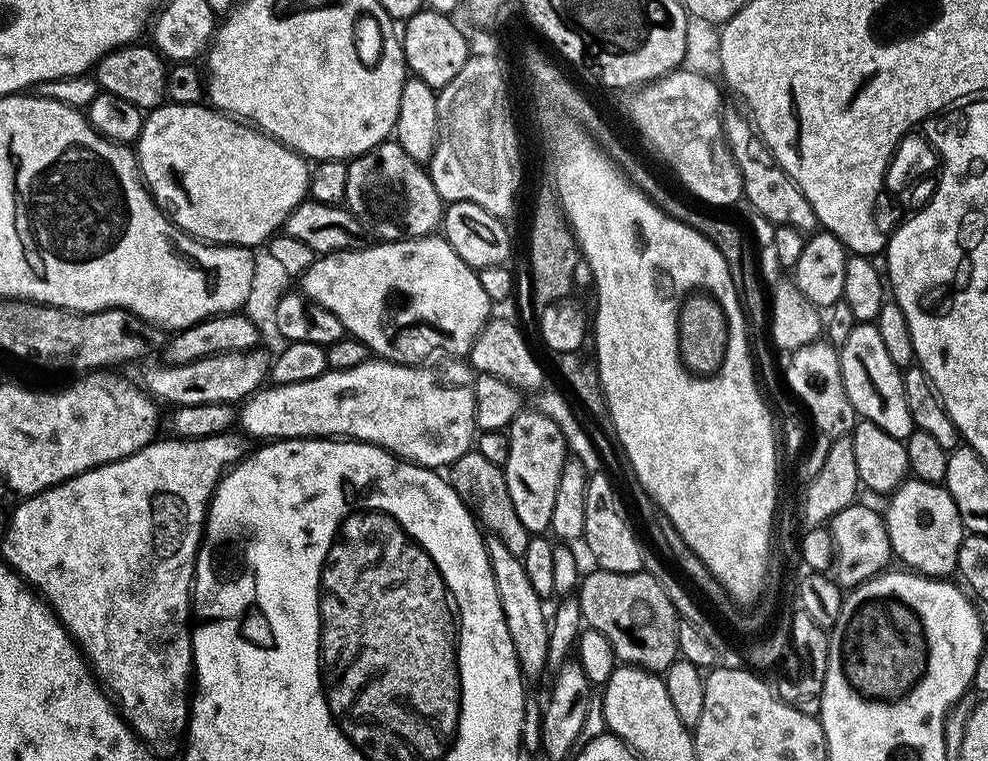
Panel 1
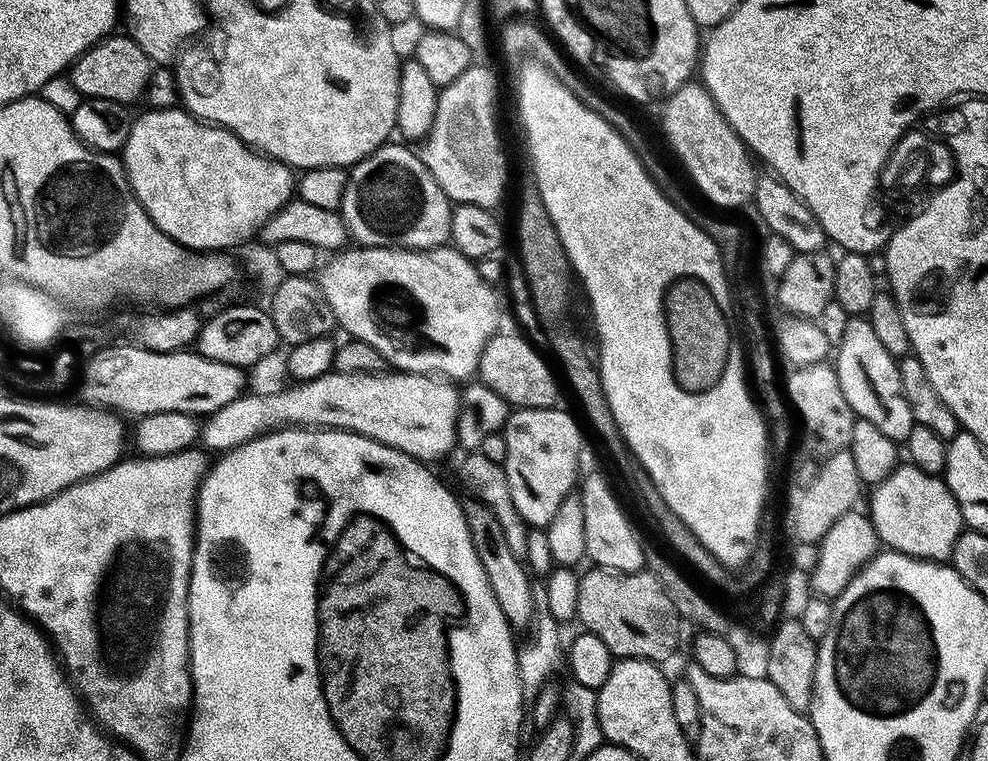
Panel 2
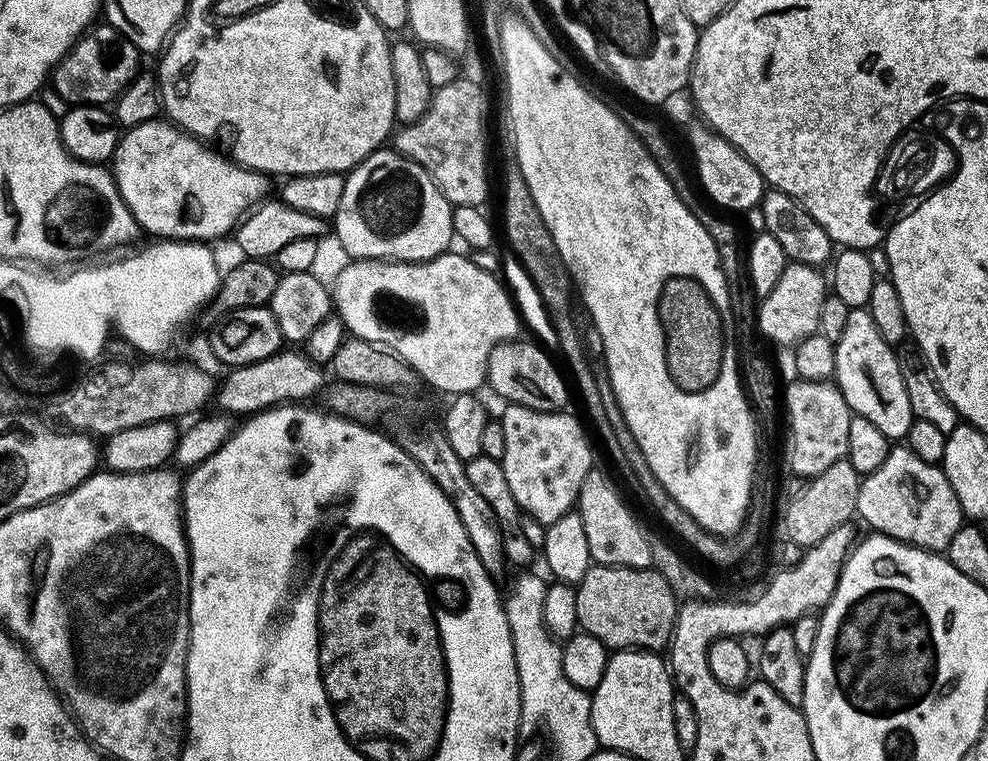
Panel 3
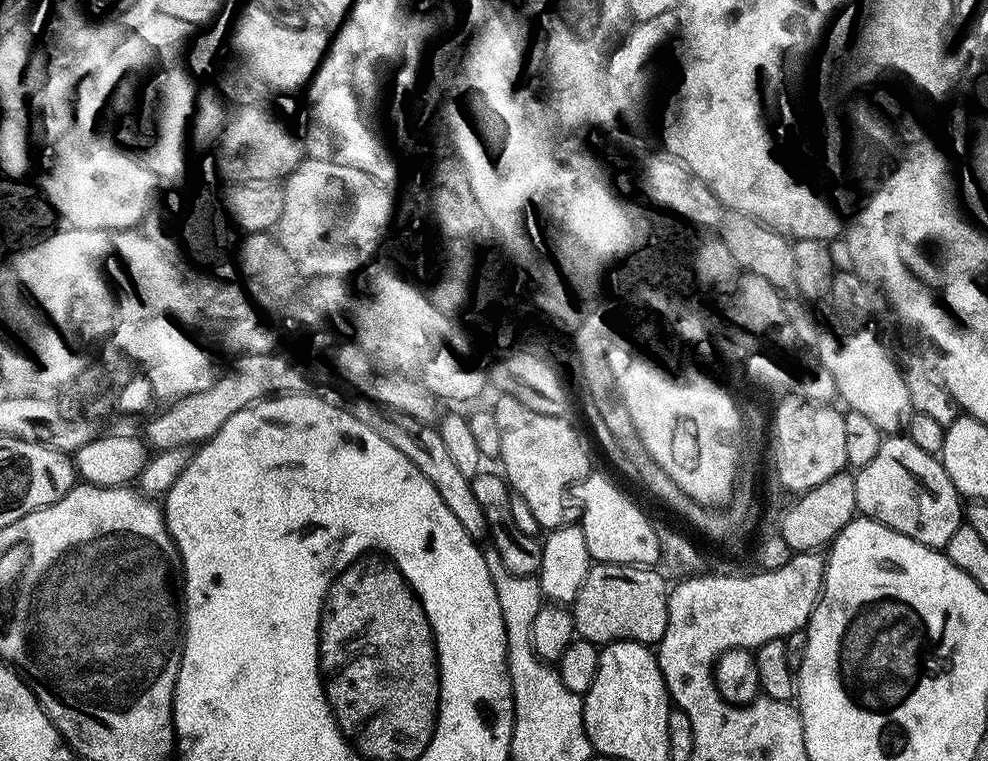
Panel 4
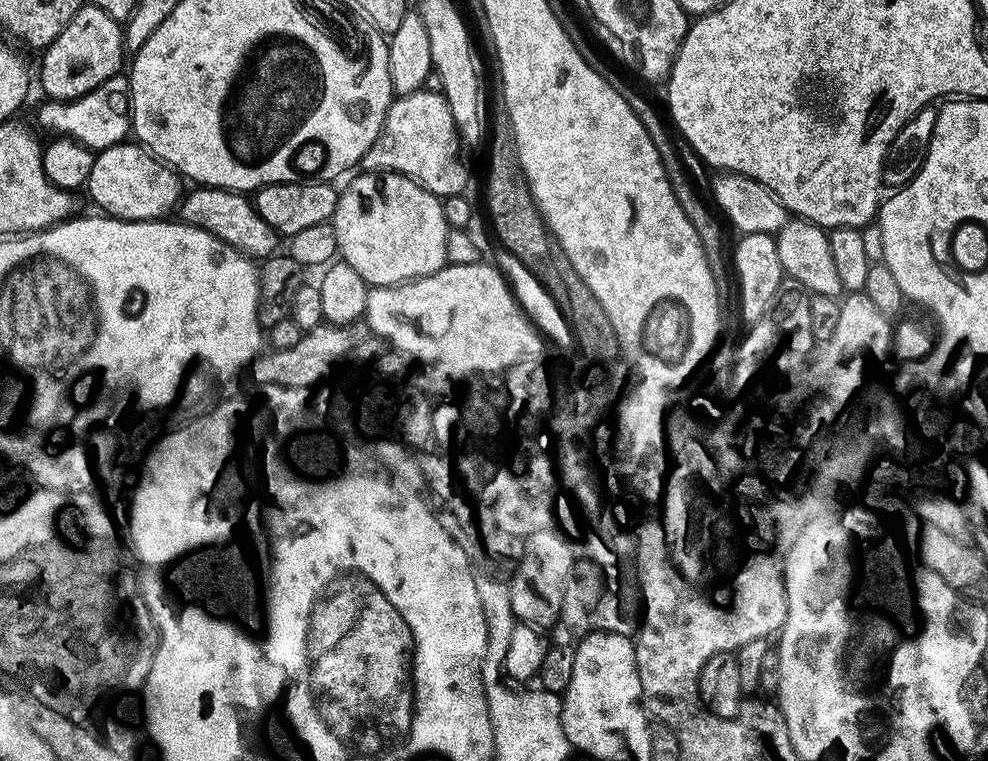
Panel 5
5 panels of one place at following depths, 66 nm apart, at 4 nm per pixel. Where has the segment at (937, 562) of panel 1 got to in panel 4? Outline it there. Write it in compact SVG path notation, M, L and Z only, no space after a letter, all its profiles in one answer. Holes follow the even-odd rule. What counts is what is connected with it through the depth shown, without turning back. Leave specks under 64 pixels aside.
M897 435L887 443L894 449L894 454L881 451L879 463L859 469L855 477L859 515L882 522L898 534L906 534L906 538L914 538L914 542L922 542L928 548L944 549L966 516L960 491L954 482L950 482L950 474L946 474L939 459L916 446L909 435Z

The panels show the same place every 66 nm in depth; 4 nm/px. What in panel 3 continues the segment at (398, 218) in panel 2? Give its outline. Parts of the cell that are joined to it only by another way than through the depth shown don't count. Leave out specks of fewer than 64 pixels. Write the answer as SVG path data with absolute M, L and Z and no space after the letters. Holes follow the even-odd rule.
M375 149L345 175L341 205L332 217L338 242L352 260L381 259L397 263L433 260L453 247L452 242L456 238L453 230L454 206L422 165L401 151L386 149Z

